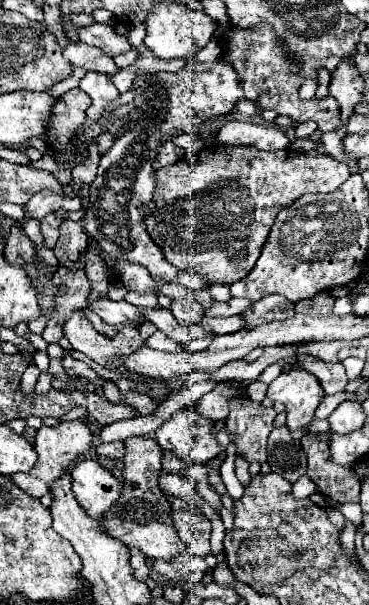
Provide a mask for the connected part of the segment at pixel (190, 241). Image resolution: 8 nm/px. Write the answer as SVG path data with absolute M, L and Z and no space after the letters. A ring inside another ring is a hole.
M212 145L198 153L196 163L194 159L180 159L166 169L158 169L152 198L156 209L146 217L146 227L170 265L188 273L200 273L208 281L230 285L232 281L238 281L250 273L256 259L260 257L264 241L268 239L270 227L282 209L290 207L306 193L332 193L348 177L350 167L344 161L338 161L324 153L260 151L256 147ZM166 216L170 216L170 239L166 239Z

